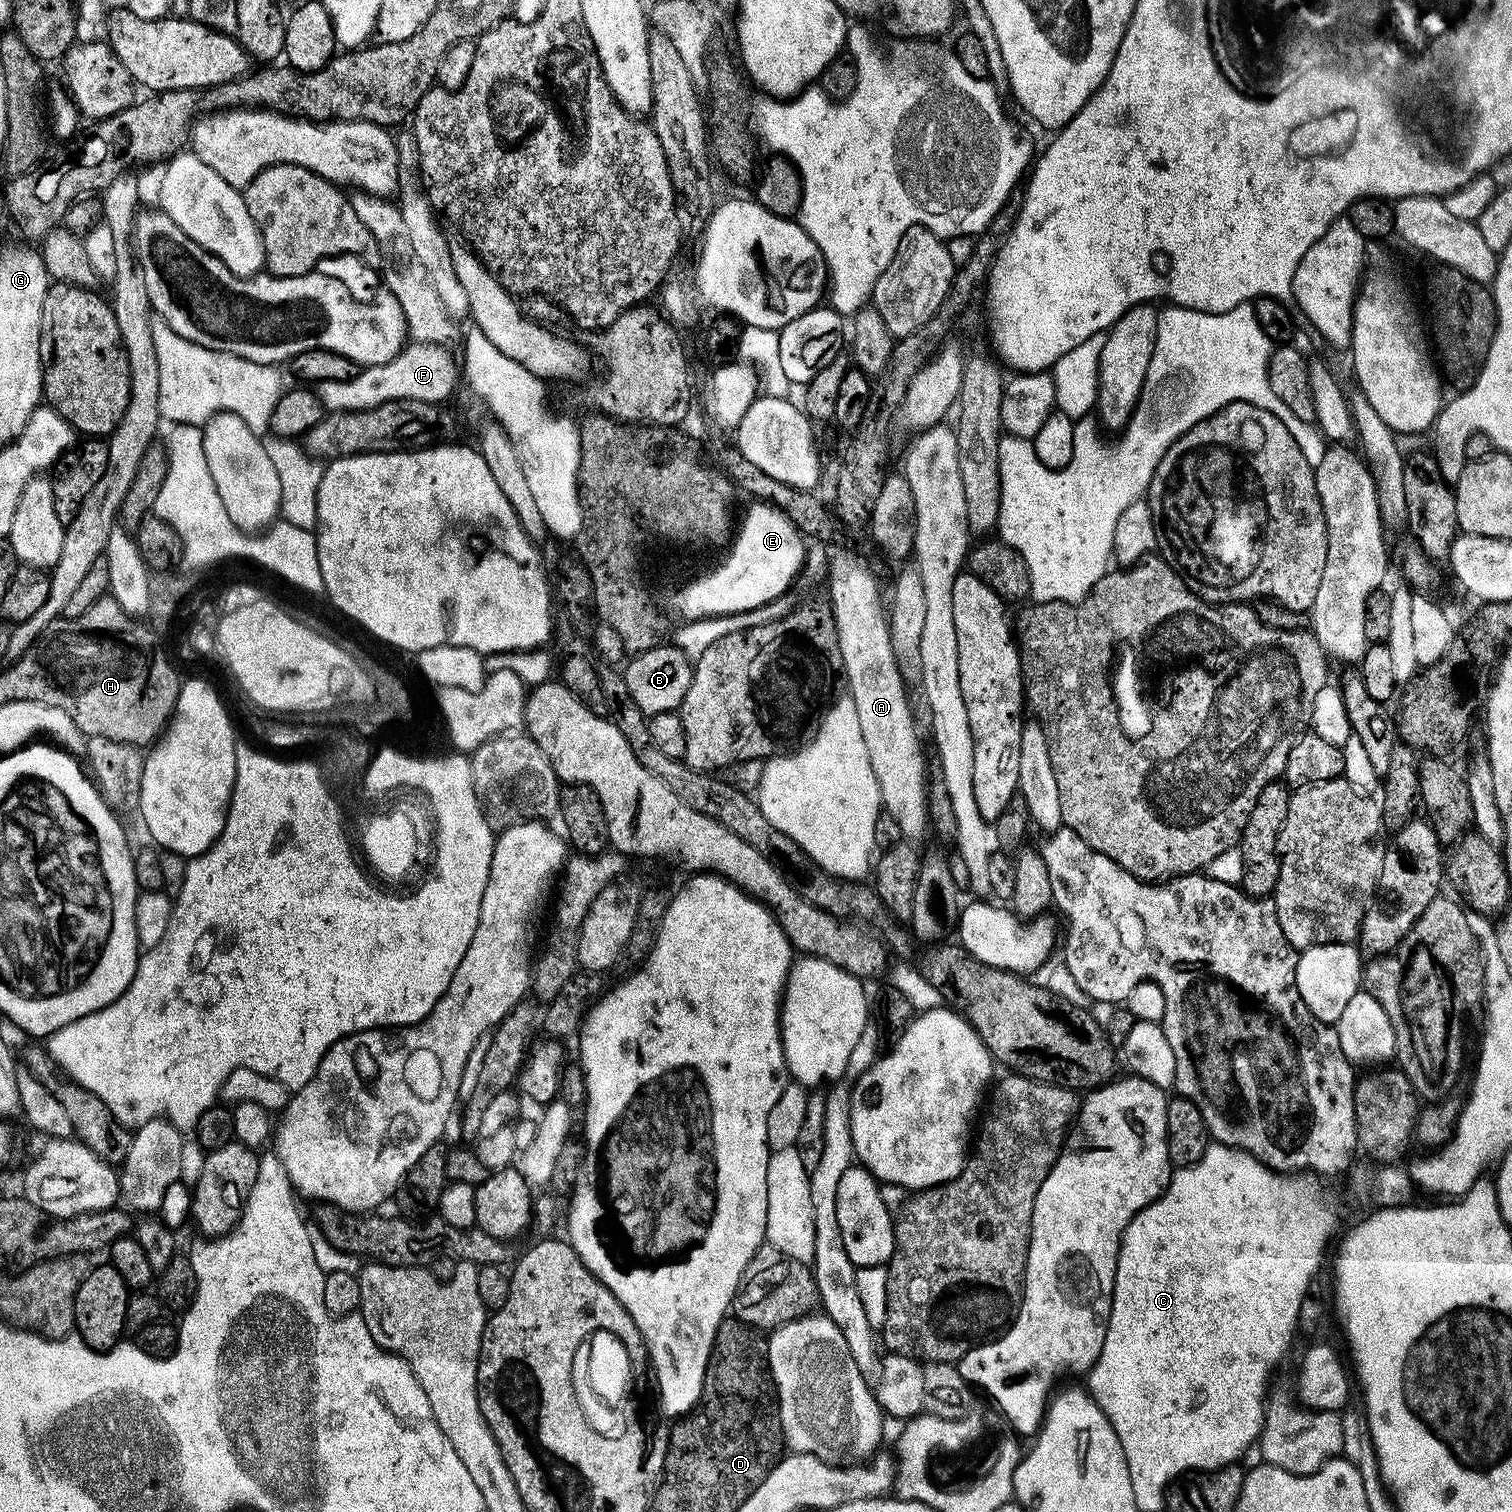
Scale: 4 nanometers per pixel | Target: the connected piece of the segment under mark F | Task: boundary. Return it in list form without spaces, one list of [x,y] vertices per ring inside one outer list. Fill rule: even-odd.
[[[412,342],[409,343],[403,351],[399,352],[396,357],[393,358],[390,362],[386,362],[385,364],[373,364],[371,366],[365,367],[363,370],[357,371],[360,372],[357,374],[349,375],[347,380],[325,380],[323,383],[319,385],[318,388],[318,395],[320,400],[325,406],[325,409],[329,413],[337,414],[341,412],[354,412],[354,411],[366,411],[372,407],[378,407],[382,406],[383,403],[390,402],[391,400],[398,400],[398,399],[421,399],[422,402],[428,402],[428,403],[434,403],[439,404],[441,402],[447,401],[446,398],[448,395],[451,394],[452,391],[456,388],[456,374],[458,378],[458,372],[456,369],[456,372],[454,369],[452,369],[452,364],[450,361],[447,360],[446,357],[444,357],[443,347],[439,343],[417,343]]]

